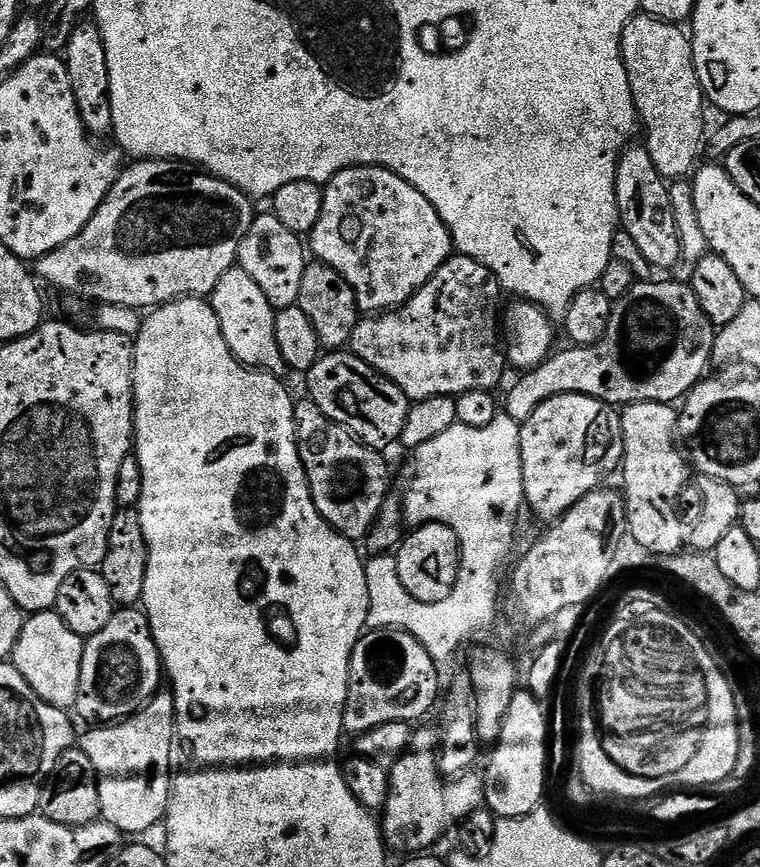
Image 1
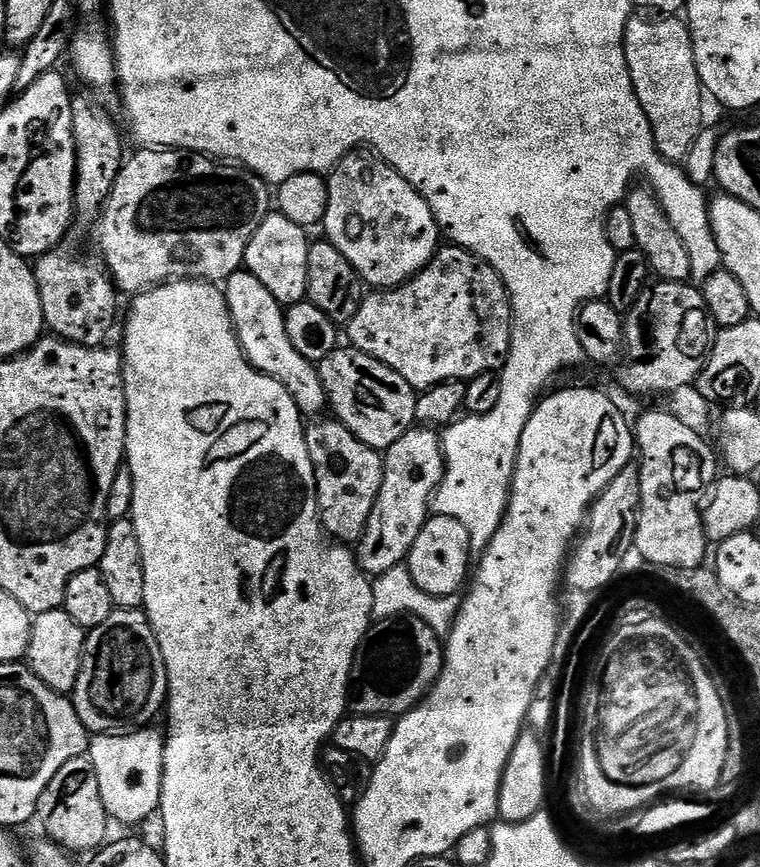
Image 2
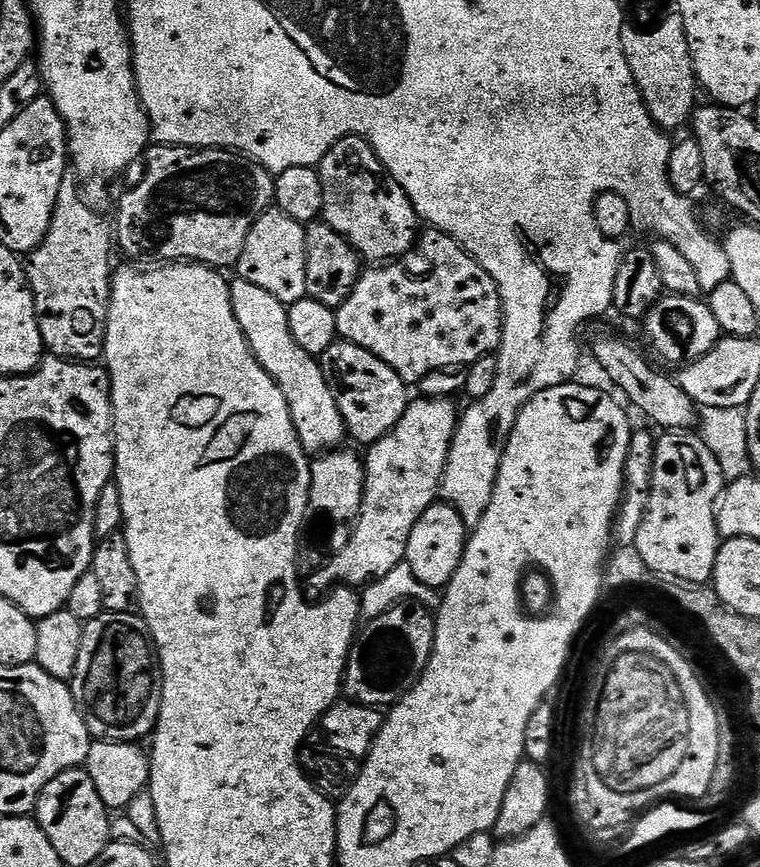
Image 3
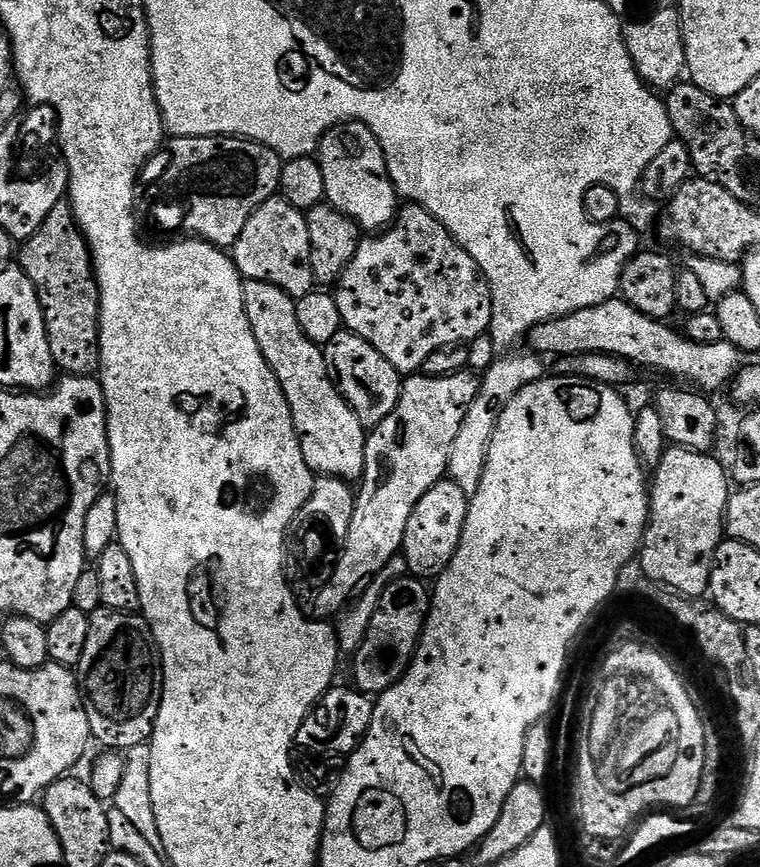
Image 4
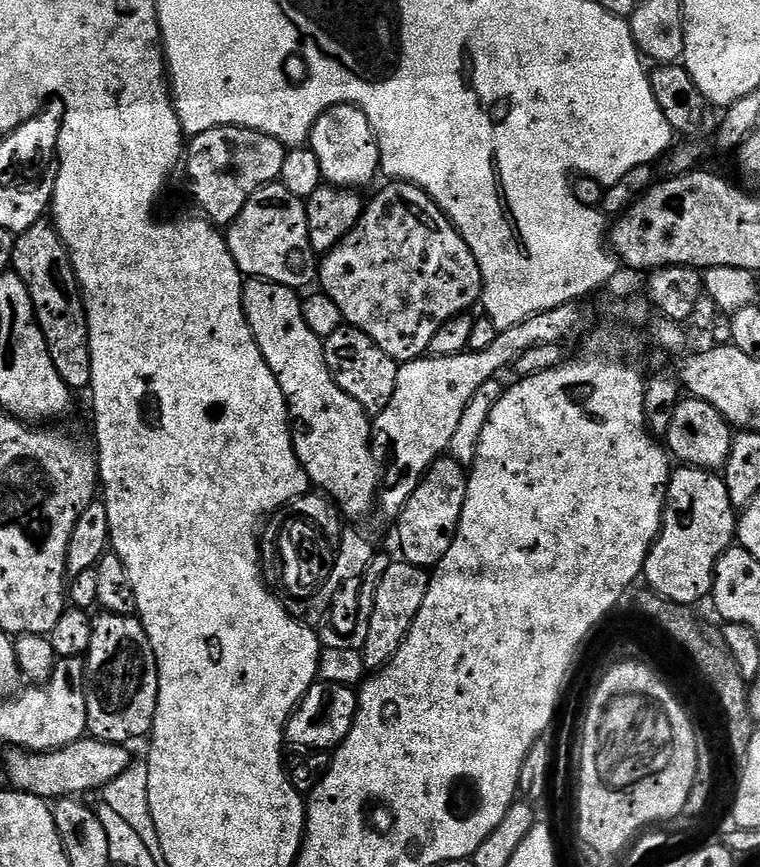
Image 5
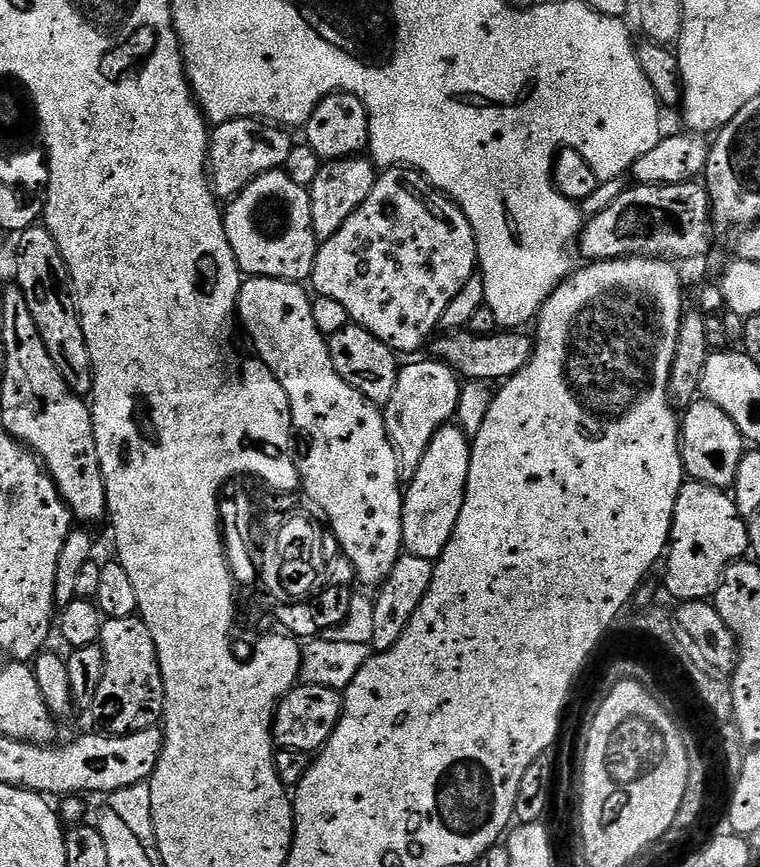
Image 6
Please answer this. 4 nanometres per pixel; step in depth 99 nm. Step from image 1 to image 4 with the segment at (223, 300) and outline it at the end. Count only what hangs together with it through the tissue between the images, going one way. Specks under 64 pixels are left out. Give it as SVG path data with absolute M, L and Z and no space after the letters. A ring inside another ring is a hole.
M244 280L244 309L250 318L254 338L258 338L258 346L266 362L278 378L282 394L286 394L306 466L320 476L359 481L364 474L365 426L329 376L323 347L310 342L310 338L302 334L302 326L298 326L296 300L273 284Z

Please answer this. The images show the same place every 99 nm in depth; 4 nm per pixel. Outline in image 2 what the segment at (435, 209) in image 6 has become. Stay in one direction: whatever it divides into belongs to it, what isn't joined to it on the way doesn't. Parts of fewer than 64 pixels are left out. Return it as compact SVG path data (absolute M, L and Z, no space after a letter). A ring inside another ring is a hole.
M441 246L437 248L432 261L429 262L417 276L410 277L405 284L400 284L396 288L369 291L367 295L361 299L358 310L354 314L354 318L348 321L346 331L348 331L347 343L351 345L351 347L357 348L359 352L370 354L378 362L390 366L390 370L394 370L394 374L402 374L402 378L406 378L406 382L410 382L412 388L423 390L438 386L442 382L450 382L451 380L463 380L467 382L472 380L475 376L481 376L484 372L499 373L508 357L513 327L512 303L510 302L508 291L500 275L497 274L486 261L479 260L473 252L467 252L465 248Z

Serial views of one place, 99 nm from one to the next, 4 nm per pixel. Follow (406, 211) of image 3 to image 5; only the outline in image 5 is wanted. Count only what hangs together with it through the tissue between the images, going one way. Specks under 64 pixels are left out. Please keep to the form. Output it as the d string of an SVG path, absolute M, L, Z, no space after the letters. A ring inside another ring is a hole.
M339 104L323 112L318 122L314 122L308 144L318 158L318 166L322 166L322 174L329 185L364 190L380 172L380 151L370 118L366 118L364 111L353 104Z

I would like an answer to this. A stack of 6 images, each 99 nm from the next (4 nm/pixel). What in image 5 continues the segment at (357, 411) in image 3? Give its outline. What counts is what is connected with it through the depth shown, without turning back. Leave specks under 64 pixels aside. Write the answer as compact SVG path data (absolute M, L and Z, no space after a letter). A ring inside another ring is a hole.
M342 326L334 330L334 334L323 337L324 353L326 354L326 366L346 394L354 398L369 414L375 414L386 410L390 406L390 398L394 398L394 382L398 378L397 361L389 356L373 342L365 332L359 332L357 328Z

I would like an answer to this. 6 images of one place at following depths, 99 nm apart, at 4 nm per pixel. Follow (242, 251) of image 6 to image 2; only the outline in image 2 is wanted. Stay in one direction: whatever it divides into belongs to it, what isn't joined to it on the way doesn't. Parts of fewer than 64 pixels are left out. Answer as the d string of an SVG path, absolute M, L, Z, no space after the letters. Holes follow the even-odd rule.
M273 211L264 217L258 226L250 246L246 246L244 268L274 294L281 306L299 304L308 294L308 245L309 233L302 226L294 226L290 218L281 212Z

